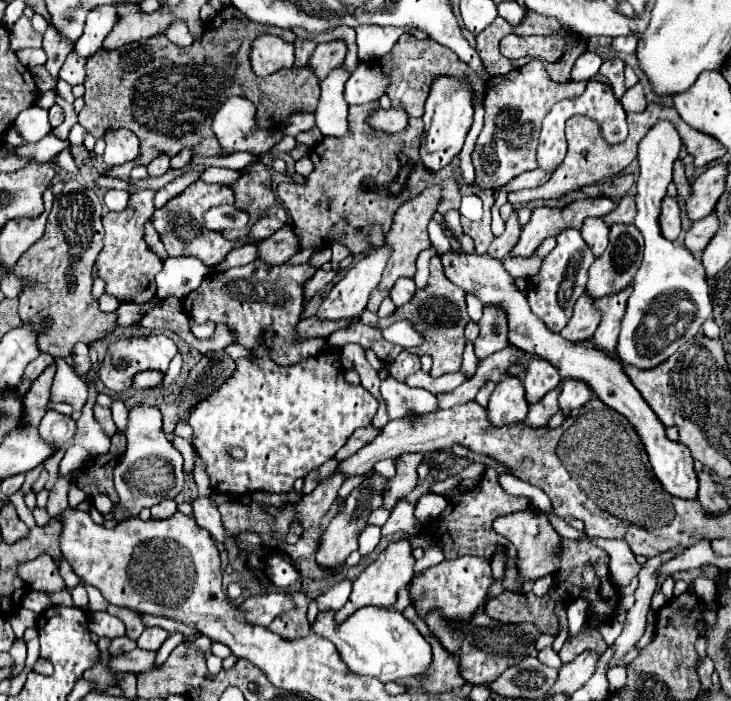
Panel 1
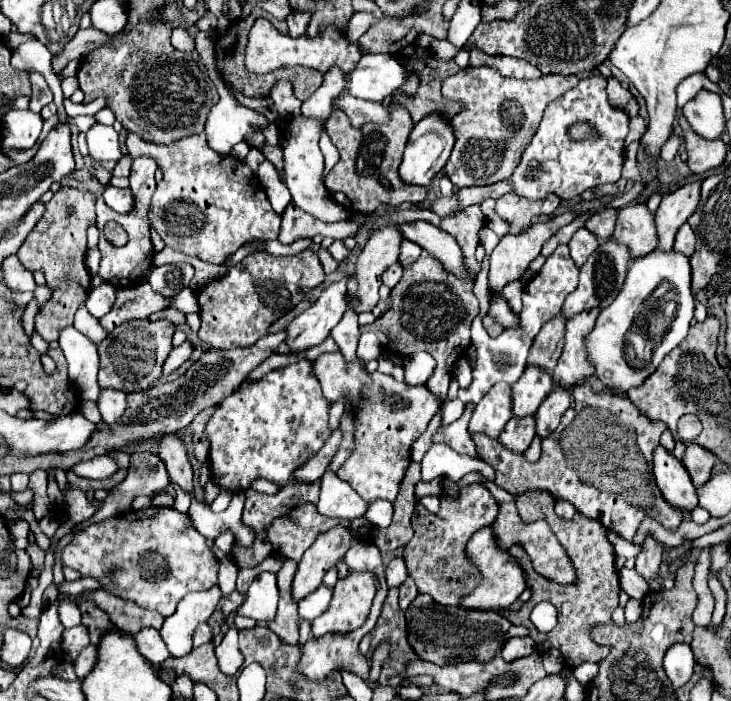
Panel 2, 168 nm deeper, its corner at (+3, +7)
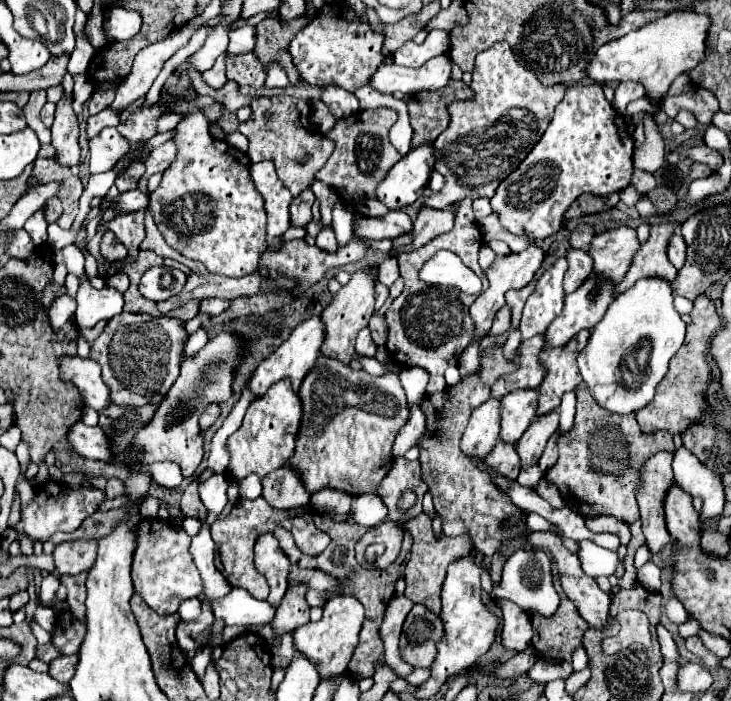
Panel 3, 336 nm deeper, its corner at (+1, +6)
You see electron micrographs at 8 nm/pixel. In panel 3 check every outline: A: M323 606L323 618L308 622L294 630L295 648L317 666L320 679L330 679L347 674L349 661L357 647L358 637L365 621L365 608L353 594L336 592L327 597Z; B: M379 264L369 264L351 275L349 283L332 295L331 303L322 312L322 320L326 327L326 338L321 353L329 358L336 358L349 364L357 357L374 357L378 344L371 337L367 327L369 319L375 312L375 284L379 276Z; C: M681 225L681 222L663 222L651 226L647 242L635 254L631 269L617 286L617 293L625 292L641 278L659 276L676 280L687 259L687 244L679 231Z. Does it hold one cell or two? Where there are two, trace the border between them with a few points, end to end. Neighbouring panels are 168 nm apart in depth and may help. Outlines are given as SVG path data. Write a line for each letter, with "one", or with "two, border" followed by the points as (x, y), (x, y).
A: one
B: two, border (366, 327), (363, 327), (356, 335), (354, 346), (356, 355)
C: two, border (678, 230), (670, 236), (666, 250), (668, 260), (677, 270)

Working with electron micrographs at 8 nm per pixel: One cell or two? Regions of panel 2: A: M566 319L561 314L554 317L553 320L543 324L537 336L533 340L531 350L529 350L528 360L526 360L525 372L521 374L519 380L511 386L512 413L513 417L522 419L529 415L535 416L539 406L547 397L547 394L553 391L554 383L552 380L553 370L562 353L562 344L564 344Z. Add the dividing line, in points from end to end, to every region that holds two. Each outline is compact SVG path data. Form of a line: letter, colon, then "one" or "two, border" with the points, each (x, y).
A: two, border (526, 366), (538, 366), (551, 376)

